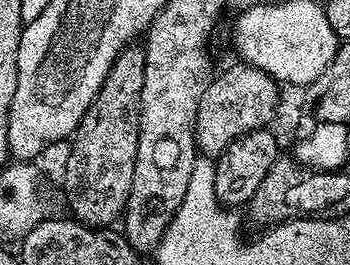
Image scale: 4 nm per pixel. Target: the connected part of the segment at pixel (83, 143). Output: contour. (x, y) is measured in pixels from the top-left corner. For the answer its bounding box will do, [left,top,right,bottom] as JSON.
[66,45,146,229]

